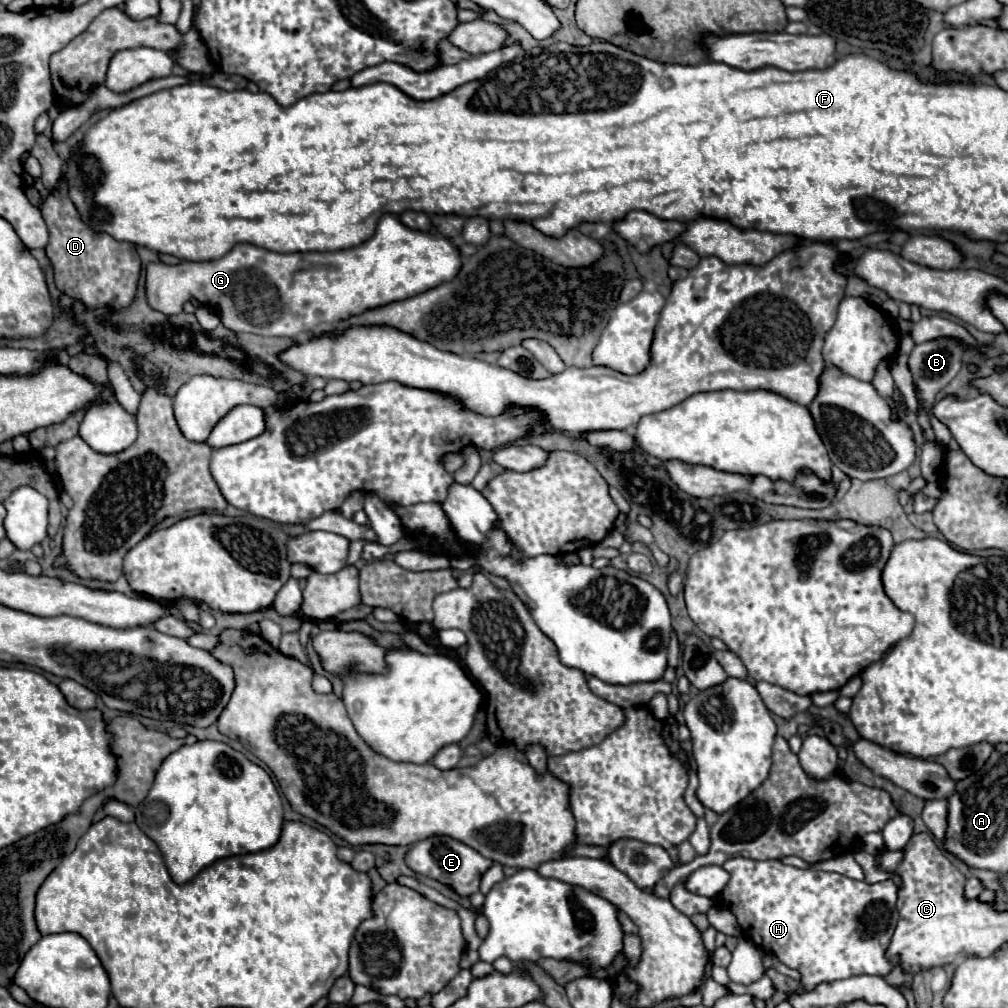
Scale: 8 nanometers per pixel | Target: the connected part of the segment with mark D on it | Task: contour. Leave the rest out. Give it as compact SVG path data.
M65 182L45 198L41 212L49 228L49 244L45 252L53 264L57 288L89 308L127 306L135 296L141 272L141 260L135 246L131 242L119 242L105 232L91 232L91 228L79 220L79 212L75 212L75 206L67 196Z

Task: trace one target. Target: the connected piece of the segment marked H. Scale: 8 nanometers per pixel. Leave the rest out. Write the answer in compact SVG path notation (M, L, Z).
M731 858L723 864L723 868L731 874L731 880L719 894L719 902L737 916L743 934L751 938L761 950L779 956L779 960L787 968L799 970L799 984L803 986L803 990L815 990L823 982L835 982L857 974L885 978L897 966L897 960L889 962L885 956L899 922L897 886L893 884L893 880L867 884L863 880L853 880L837 872L785 866L779 860L759 862L747 858Z

